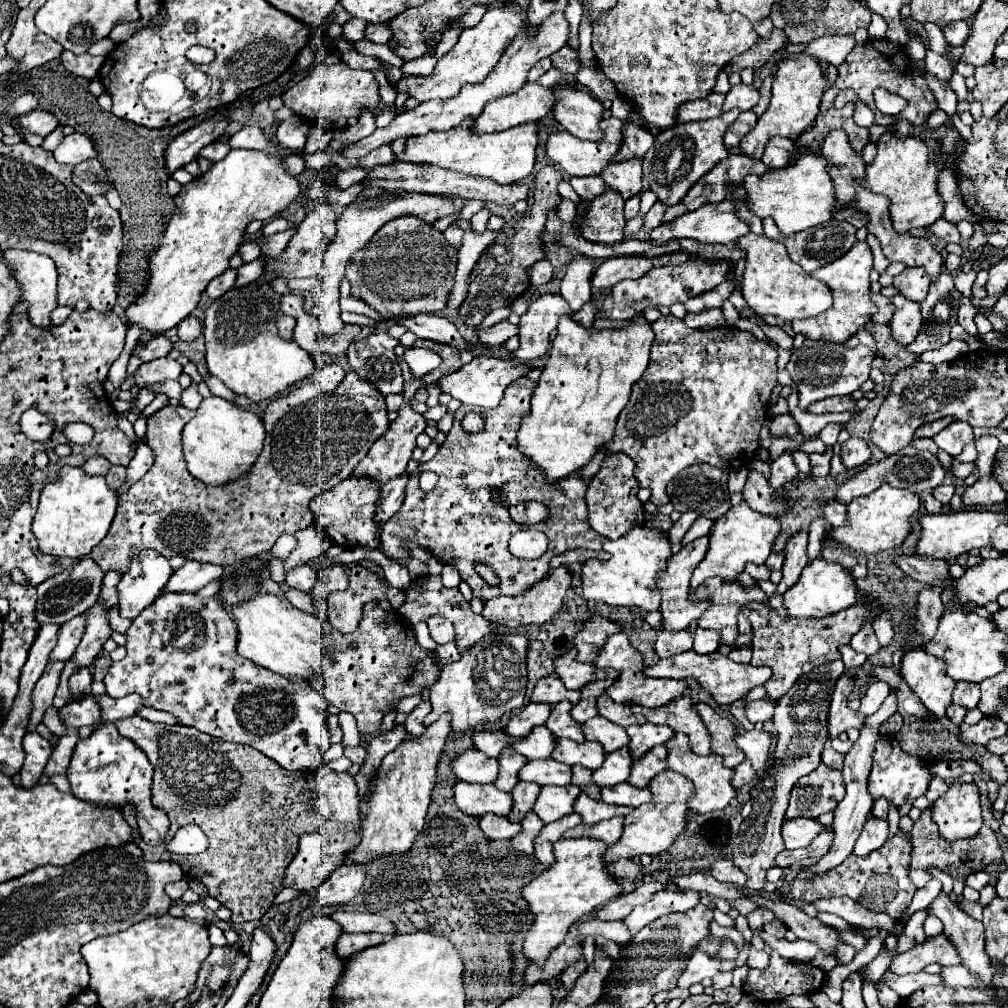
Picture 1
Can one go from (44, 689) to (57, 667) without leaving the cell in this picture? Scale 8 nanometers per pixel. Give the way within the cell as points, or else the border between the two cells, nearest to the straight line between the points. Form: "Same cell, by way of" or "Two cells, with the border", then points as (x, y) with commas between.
Same cell, by way of (52, 677)

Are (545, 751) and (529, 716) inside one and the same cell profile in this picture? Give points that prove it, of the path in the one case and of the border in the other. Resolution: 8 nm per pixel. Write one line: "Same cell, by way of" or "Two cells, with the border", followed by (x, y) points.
Two cells, with the border (518, 739), (523, 739), (525, 736), (528, 736), (537, 726), (546, 725)

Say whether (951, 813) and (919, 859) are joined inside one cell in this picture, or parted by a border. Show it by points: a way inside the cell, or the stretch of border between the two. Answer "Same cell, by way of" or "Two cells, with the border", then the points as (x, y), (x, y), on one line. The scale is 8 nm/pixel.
Two cells, with the border (931, 809), (931, 818), (936, 824), (941, 838), (950, 843), (957, 840), (974, 838), (984, 826)

